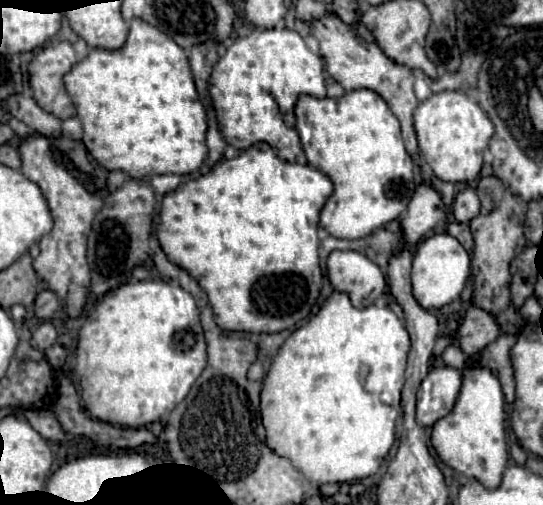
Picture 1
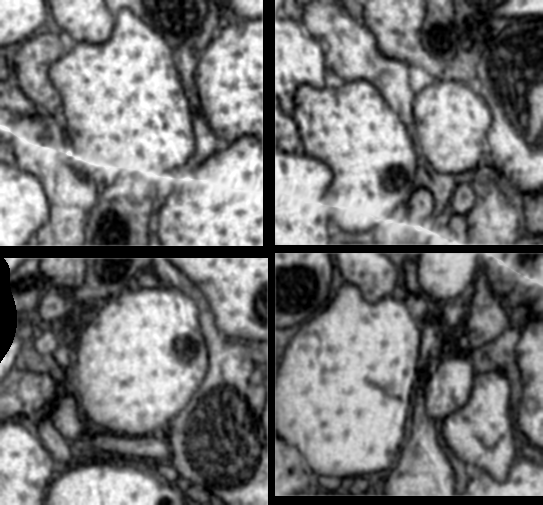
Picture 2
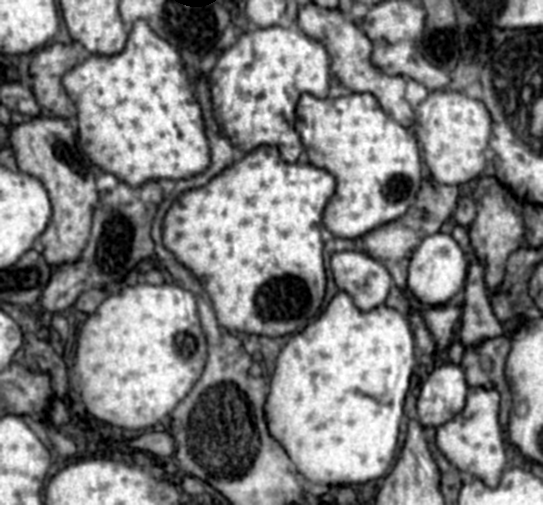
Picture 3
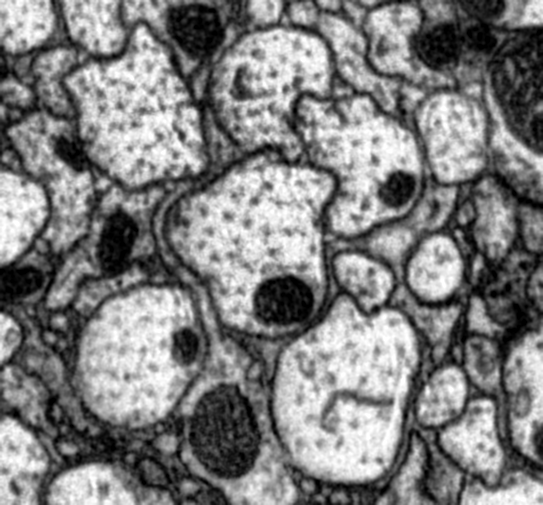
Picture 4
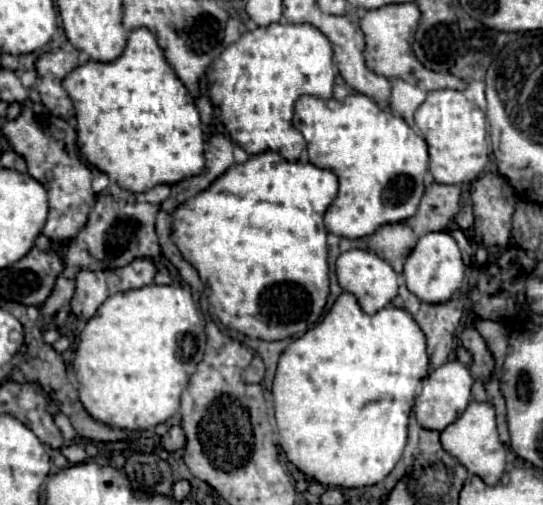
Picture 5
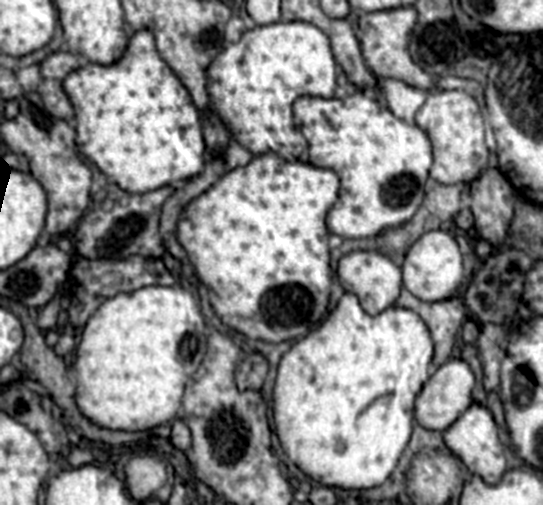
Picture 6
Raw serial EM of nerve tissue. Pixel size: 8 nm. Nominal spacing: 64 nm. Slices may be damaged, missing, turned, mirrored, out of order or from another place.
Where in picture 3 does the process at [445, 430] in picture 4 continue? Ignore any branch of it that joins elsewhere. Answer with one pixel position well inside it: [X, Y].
[472, 441]

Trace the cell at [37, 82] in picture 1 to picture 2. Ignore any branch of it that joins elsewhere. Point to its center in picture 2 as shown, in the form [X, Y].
[33, 61]

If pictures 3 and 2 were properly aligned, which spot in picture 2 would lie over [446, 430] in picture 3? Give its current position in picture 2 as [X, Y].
[454, 423]

